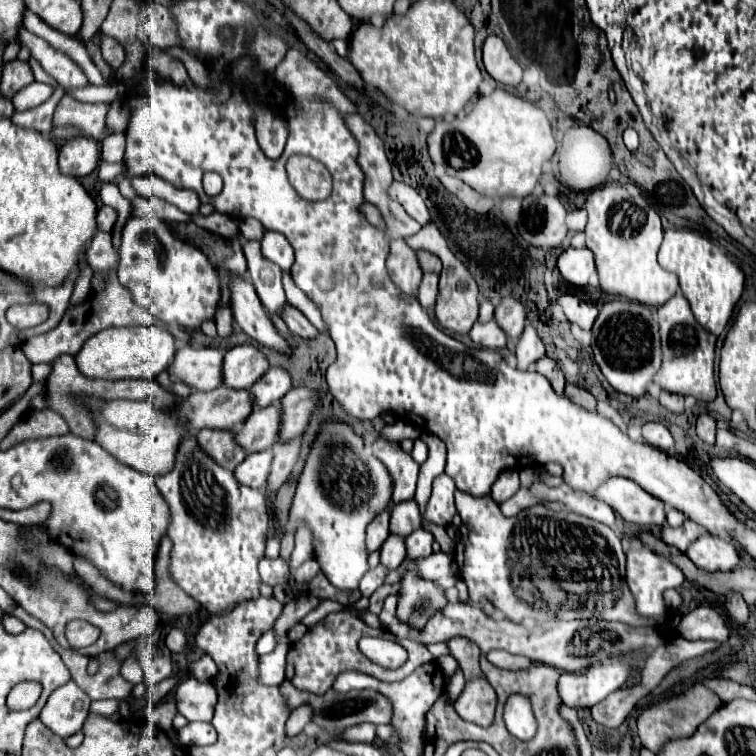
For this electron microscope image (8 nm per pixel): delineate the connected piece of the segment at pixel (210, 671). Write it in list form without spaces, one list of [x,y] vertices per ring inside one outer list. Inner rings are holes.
[[[202,655],[200,659],[192,659],[188,661],[188,671],[194,679],[198,681],[210,681],[216,675],[216,665],[212,661],[212,657]]]

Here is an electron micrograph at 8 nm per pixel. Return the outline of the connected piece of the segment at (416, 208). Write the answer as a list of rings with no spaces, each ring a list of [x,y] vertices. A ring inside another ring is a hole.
[[[394,181],[392,187],[390,187],[390,195],[392,195],[392,197],[406,209],[406,213],[412,215],[420,225],[430,223],[428,207],[426,207],[424,199],[418,195],[416,189],[412,189],[410,185],[404,185],[404,183]]]

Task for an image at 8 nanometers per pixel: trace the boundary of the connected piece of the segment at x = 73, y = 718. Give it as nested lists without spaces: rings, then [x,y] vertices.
[[[68,681],[48,697],[40,721],[58,737],[70,737],[82,729],[90,709],[90,697],[74,683]]]

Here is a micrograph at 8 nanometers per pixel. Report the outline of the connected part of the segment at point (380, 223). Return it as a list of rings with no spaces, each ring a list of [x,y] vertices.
[[[364,203],[364,205],[362,205],[362,213],[366,215],[366,219],[368,219],[372,225],[376,225],[376,227],[386,227],[386,221],[382,219],[382,213],[380,213],[380,209],[378,209],[376,205]]]

